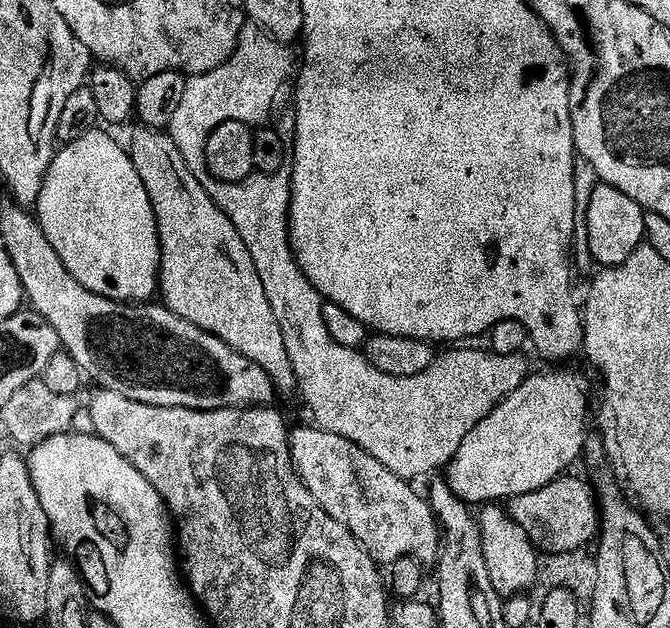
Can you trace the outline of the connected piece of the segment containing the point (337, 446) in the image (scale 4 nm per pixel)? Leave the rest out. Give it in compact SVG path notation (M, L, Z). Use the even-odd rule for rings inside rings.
M309 426L293 427L292 467L310 490L312 497L338 522L352 531L354 538L380 566L391 566L396 560L412 557L428 566L439 557L442 533L436 515L427 499L415 492L413 485L398 474L386 470L378 458L366 454L354 442L338 434Z

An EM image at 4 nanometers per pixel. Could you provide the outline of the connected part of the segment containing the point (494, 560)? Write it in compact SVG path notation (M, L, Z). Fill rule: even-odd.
M484 506L479 509L478 523L482 538L482 554L486 558L486 570L490 570L490 582L502 598L523 596L538 581L541 575L541 557L532 539L514 522L514 518L504 506Z

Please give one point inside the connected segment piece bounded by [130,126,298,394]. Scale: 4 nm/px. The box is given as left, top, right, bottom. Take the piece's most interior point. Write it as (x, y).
(212, 281)

